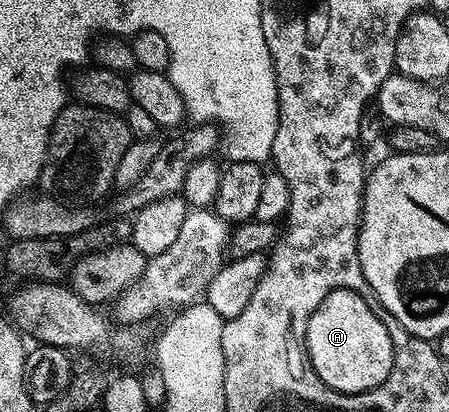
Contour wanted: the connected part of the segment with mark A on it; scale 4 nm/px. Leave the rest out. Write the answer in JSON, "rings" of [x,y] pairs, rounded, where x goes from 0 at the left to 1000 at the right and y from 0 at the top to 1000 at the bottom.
{"rings":[[[748,701],[719,726],[702,762],[686,777],[679,825],[699,900],[733,939],[757,954],[831,947],[860,925],[878,886],[878,847],[862,799],[846,784],[840,760],[826,755],[820,728],[780,701]]]}

